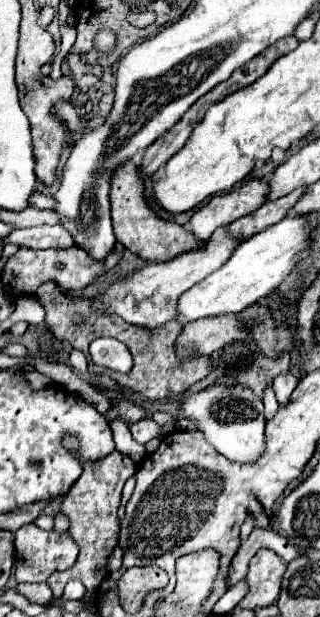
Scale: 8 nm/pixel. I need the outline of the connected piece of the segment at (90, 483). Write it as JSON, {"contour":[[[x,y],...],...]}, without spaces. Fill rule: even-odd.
{"contour":[[[111,452],[109,456],[105,456],[103,460],[97,462],[87,462],[87,466],[83,466],[83,474],[79,476],[79,480],[71,486],[71,490],[67,492],[67,496],[61,502],[61,510],[63,514],[69,516],[71,526],[69,532],[75,538],[75,542],[79,544],[81,552],[79,558],[75,562],[75,566],[71,566],[71,570],[65,572],[55,572],[47,584],[53,590],[53,598],[59,598],[63,594],[63,588],[69,580],[81,580],[87,588],[87,594],[83,600],[91,600],[99,588],[99,578],[95,578],[95,566],[107,566],[107,558],[111,556],[111,550],[117,544],[117,508],[121,504],[121,490],[123,484],[127,482],[127,478],[133,476],[135,464],[131,458],[127,458],[121,452]]]}

